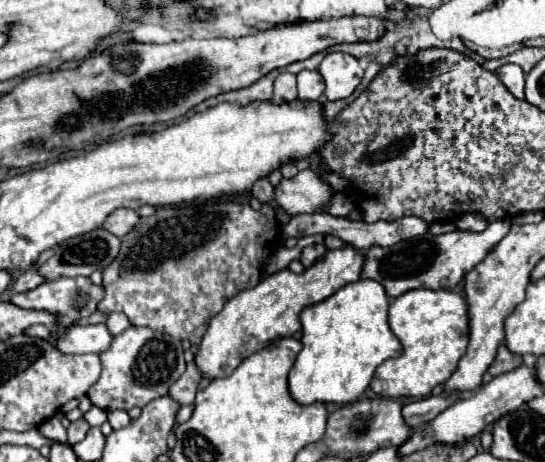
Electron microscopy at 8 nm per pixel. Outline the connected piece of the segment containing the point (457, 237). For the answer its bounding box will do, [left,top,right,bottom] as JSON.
[362,219,510,297]

